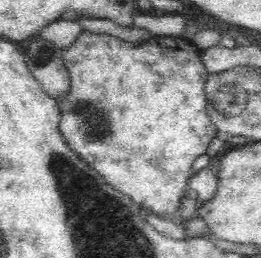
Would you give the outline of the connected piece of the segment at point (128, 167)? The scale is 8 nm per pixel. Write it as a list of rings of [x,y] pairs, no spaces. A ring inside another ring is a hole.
[[[83,30],[78,38],[66,49],[62,50],[62,57],[70,74],[70,89],[61,98],[55,99],[61,111],[59,131],[65,139],[65,143],[74,150],[89,166],[93,166],[113,188],[125,192],[131,196],[137,204],[143,204],[149,210],[155,210],[159,214],[174,214],[179,208],[184,197],[185,188],[193,175],[192,167],[197,159],[205,155],[209,144],[217,137],[217,128],[208,116],[207,98],[205,96],[205,82],[209,78],[209,72],[205,69],[197,45],[181,36],[166,37],[164,35],[151,36],[146,41],[131,43],[109,34],[97,34]]]

